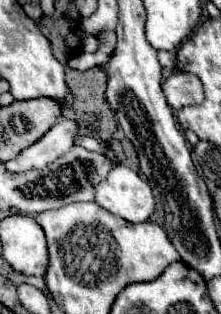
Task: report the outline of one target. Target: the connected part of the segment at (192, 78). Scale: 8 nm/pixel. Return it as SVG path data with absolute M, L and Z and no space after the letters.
M177 73L163 81L163 91L167 95L167 103L173 109L185 105L199 105L203 99L203 85L193 73Z

